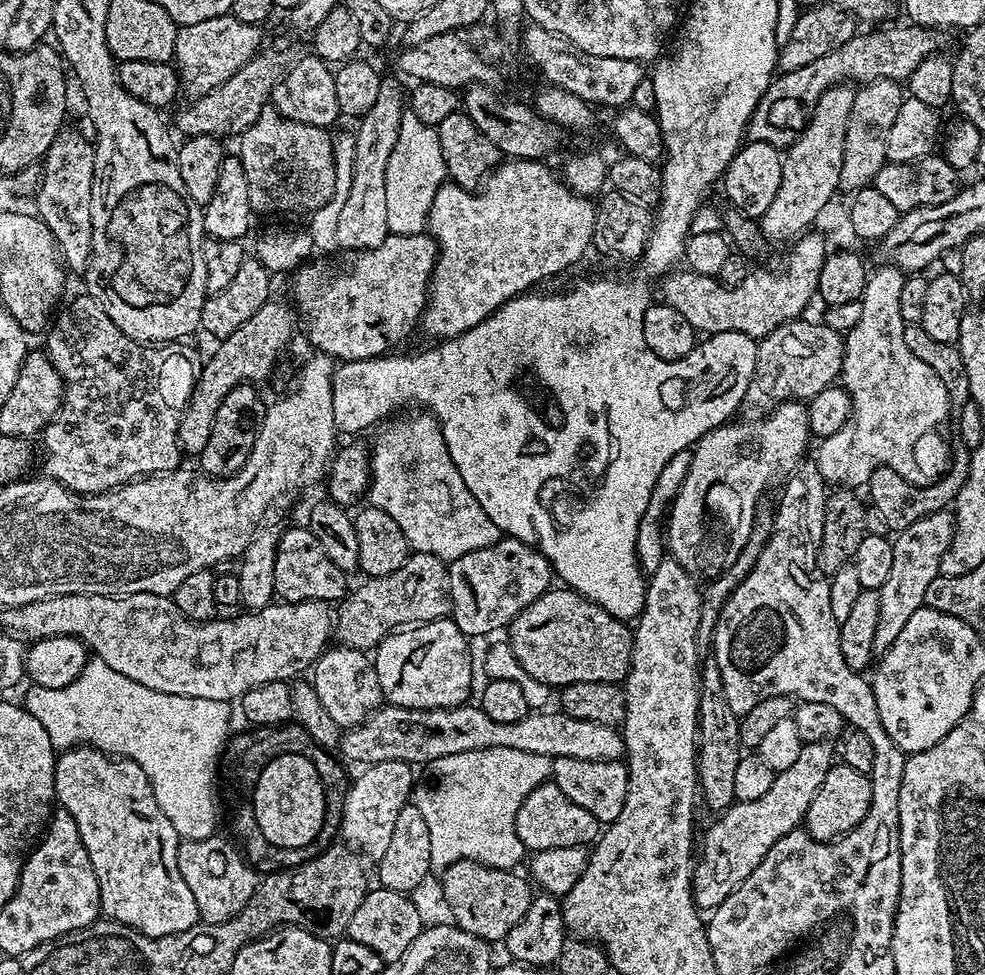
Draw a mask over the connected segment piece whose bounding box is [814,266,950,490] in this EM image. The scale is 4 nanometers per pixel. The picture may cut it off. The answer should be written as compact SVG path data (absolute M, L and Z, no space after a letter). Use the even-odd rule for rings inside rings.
M880 266L868 278L862 297L862 318L844 336L844 357L839 383L852 395L850 418L830 438L820 440L820 449L814 453L818 470L822 470L825 485L851 488L853 490L867 485L874 470L891 466L912 484L926 486L941 480L948 473L950 463L950 444L944 441L940 427L950 413L948 386L906 346L904 319L898 310L898 294L902 294L905 273L891 266Z

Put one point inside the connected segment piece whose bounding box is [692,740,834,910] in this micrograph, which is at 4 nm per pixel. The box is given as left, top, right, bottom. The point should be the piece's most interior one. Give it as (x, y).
(739, 839)

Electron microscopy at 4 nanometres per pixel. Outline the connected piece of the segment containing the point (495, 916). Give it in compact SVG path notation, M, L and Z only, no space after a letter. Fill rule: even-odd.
M459 860L446 869L444 876L444 900L452 911L451 919L470 934L489 942L503 941L505 936L524 920L534 899L533 885L527 879L515 876L515 871L492 868L476 860Z

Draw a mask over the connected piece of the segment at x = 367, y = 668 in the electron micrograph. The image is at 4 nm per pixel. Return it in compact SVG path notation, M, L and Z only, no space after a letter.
M329 647L316 661L310 683L314 686L318 698L322 698L322 706L326 706L330 718L338 722L341 730L354 728L368 719L381 707L384 700L373 657L367 651L358 648Z

